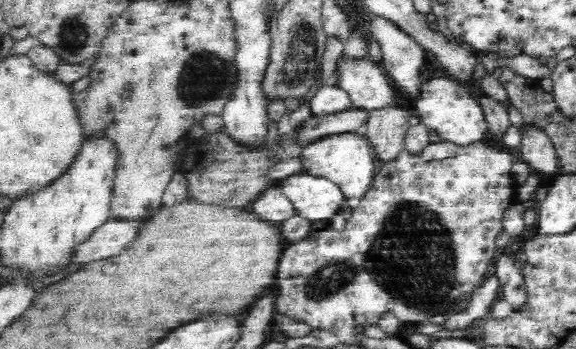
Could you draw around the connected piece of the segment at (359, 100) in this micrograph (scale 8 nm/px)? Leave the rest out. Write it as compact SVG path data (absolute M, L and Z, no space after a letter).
M343 51L336 57L333 75L336 84L352 98L351 109L368 111L399 103L395 89L388 84L380 63L368 56L350 56Z

